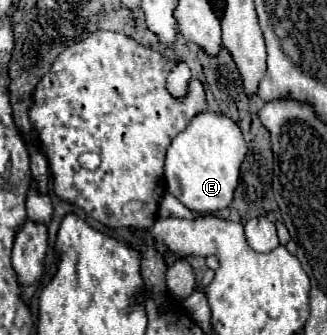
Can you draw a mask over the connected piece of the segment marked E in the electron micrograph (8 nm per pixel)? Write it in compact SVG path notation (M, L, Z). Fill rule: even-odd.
M203 112L173 138L165 160L165 186L181 204L199 216L211 216L227 208L239 182L239 166L247 154L241 130L227 116Z

